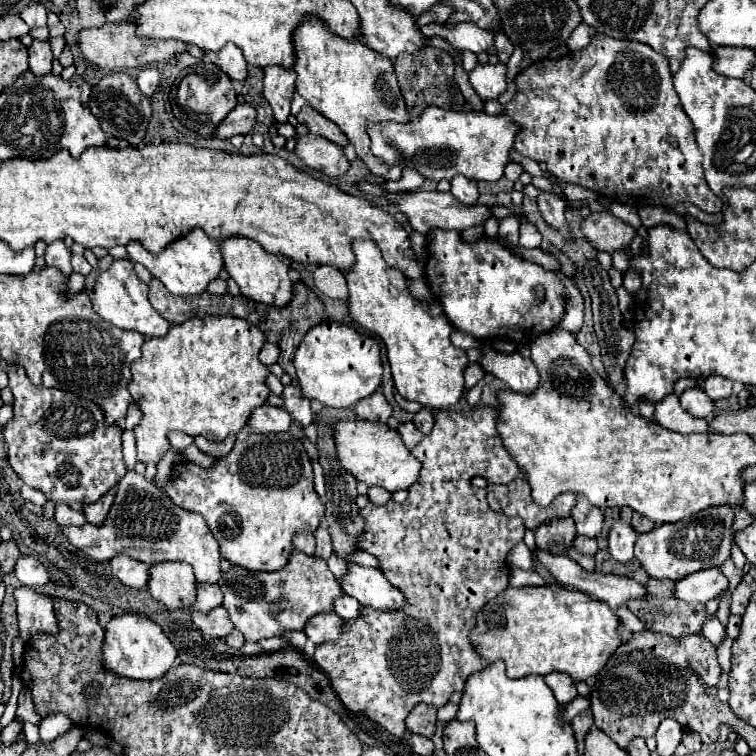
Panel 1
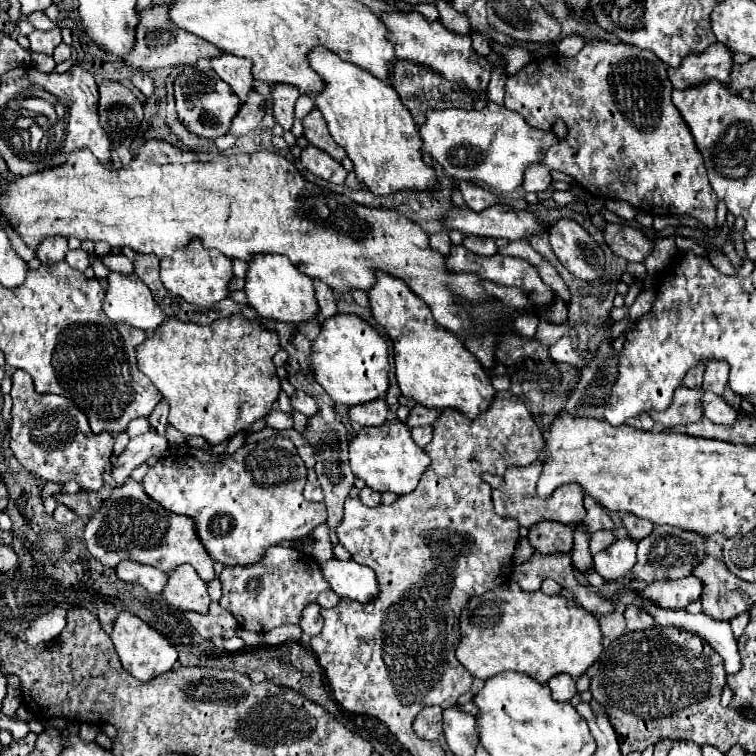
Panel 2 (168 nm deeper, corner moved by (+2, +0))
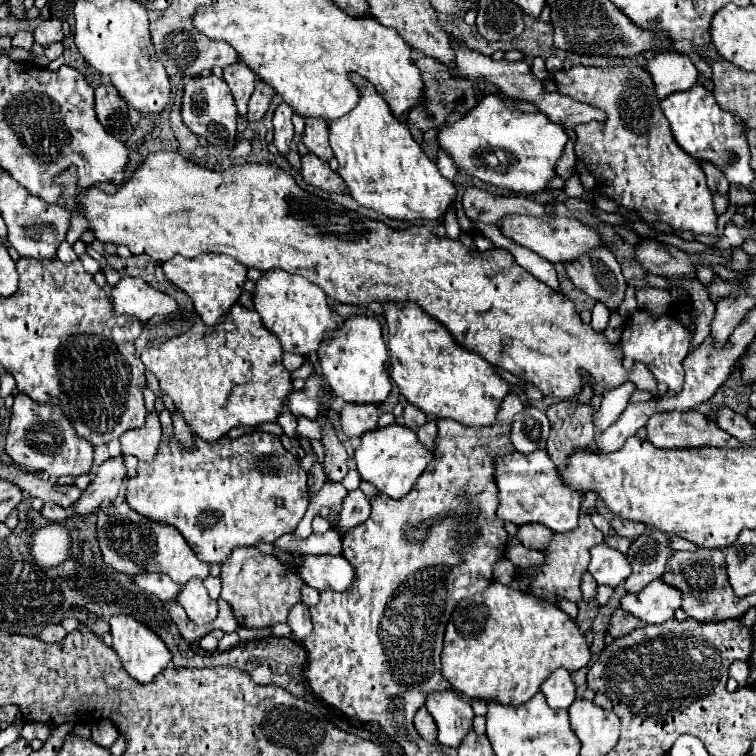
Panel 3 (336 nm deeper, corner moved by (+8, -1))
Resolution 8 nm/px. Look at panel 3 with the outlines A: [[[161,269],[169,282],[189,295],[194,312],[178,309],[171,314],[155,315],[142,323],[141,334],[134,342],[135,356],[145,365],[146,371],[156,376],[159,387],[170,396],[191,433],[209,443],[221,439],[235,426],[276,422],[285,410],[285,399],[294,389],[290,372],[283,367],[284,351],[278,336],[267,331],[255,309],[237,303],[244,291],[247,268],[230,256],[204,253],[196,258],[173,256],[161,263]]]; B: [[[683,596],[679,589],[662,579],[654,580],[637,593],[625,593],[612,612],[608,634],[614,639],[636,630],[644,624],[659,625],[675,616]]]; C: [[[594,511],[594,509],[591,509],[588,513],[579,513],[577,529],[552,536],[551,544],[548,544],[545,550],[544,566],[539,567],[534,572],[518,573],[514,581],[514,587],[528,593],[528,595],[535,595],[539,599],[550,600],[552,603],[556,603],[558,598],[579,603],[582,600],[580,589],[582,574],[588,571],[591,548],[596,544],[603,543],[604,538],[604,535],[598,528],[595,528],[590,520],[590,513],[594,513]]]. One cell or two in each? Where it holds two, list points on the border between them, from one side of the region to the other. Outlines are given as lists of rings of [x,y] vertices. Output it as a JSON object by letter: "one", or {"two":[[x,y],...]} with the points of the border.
{"A":{"two":[[236,302],[217,323],[211,325],[206,324],[194,312]]},"B":{"two":[[618,605],[631,614],[644,623]]},"C":"one"}

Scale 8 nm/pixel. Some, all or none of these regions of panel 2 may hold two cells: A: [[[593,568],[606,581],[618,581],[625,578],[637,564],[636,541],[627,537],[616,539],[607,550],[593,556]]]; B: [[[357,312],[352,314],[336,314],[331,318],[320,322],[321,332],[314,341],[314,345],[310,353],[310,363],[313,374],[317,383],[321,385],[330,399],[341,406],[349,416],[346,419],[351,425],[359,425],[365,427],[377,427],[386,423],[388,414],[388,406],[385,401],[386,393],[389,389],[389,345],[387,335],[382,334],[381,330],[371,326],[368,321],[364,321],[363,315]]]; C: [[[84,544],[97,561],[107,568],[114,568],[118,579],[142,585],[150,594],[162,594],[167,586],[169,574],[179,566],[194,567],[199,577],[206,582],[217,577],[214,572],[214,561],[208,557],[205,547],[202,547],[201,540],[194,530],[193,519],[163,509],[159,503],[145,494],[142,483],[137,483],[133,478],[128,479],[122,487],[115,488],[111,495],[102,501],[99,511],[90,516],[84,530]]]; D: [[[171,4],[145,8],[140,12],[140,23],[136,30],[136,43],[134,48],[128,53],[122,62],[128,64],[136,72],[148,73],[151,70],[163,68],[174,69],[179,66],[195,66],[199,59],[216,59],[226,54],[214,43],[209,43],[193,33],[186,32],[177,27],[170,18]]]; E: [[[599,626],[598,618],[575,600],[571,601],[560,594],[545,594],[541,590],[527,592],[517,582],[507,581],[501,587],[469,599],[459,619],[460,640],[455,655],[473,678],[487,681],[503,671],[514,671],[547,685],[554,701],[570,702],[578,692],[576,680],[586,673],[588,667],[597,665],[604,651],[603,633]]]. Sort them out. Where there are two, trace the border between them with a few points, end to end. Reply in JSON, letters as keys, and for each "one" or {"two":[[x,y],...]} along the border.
{"A":"one","B":{"two":[[384,398],[375,398],[372,401],[348,406],[345,409]]},"C":{"two":[[114,568],[123,560],[130,559],[142,564],[155,566],[168,574]]},"D":"one","E":{"two":[[576,679],[570,674],[563,672],[555,674],[546,684]]}}

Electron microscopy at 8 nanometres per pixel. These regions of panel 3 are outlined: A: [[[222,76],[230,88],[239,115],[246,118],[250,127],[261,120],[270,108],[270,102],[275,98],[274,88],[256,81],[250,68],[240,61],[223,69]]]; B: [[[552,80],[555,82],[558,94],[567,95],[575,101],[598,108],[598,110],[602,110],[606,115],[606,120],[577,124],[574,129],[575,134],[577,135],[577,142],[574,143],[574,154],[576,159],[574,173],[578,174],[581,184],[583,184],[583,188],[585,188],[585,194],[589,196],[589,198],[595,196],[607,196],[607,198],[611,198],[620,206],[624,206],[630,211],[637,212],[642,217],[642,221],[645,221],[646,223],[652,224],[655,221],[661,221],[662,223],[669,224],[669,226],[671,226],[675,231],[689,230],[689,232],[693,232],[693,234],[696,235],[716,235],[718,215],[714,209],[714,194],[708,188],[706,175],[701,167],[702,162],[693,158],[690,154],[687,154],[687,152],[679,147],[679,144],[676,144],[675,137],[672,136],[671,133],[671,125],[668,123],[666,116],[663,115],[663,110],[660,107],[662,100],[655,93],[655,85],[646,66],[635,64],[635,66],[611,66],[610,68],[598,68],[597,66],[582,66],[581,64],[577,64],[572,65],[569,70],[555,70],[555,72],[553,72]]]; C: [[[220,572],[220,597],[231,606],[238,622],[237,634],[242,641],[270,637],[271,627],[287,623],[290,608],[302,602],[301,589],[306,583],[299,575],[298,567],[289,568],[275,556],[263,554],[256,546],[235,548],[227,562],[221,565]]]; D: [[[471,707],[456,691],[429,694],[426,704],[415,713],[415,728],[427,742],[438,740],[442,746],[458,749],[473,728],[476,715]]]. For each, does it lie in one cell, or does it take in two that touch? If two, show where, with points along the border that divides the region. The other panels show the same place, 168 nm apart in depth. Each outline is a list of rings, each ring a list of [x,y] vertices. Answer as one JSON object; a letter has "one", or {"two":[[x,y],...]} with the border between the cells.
{"A":{"two":[[256,81],[253,91],[249,96],[245,117]]},"B":"one","C":{"two":[[238,627],[254,628],[270,627]]},"D":{"two":[[424,705],[434,721],[437,729],[437,739]]}}

